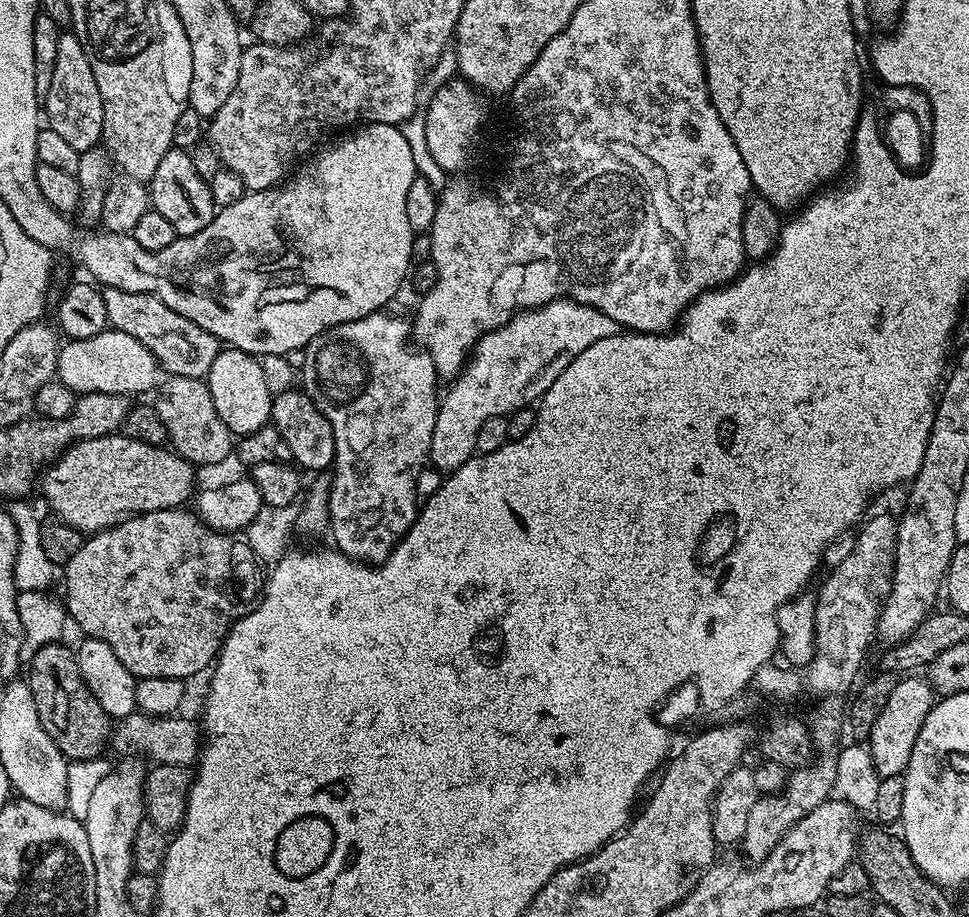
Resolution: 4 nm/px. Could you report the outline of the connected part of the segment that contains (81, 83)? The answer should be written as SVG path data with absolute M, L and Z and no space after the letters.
M61 31L58 38L58 58L54 58L54 74L50 78L50 90L42 97L42 112L48 115L47 127L63 137L68 145L82 153L101 143L104 134L104 99L98 94L98 82L94 82L94 70L90 70L90 58L82 50L76 33Z

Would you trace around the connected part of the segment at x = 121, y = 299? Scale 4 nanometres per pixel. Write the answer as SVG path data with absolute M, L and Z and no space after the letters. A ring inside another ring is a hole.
M104 288L103 293L109 325L115 331L130 334L130 338L138 338L142 346L156 355L165 373L186 378L207 377L214 358L222 351L216 337L190 322L190 318L182 318L182 314L170 310L170 306L156 296L117 288Z

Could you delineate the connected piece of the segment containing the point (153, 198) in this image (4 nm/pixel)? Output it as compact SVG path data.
M180 146L171 148L166 158L158 162L158 170L154 170L146 185L151 211L163 214L170 226L174 226L177 237L193 236L198 234L198 230L206 230L206 226L210 226L217 214L218 207L211 196L209 183L203 181L201 175L194 170L194 162L189 153L183 152Z

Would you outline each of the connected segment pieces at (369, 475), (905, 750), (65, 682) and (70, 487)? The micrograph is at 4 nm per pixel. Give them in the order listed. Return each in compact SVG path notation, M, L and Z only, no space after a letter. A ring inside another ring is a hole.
M387 311L371 312L369 316L363 316L350 322L336 324L333 328L326 329L322 334L315 336L308 347L303 349L304 368L302 364L302 390L322 410L322 414L330 422L334 430L334 446L336 458L334 461L334 473L332 484L328 491L328 523L330 533L336 539L335 547L353 560L359 560L365 564L381 563L396 549L396 543L410 530L410 526L416 521L418 501L416 499L416 475L420 469L429 463L430 438L434 434L434 422L436 421L436 409L438 407L438 391L436 392L436 367L430 358L430 354L419 347L408 345L410 340L410 324L400 316L387 316Z
M908 674L897 679L890 699L886 702L882 714L878 714L878 722L870 730L866 746L870 750L870 758L874 758L874 770L882 776L903 776L908 768L910 754L914 750L914 742L918 742L918 730L922 730L922 722L926 722L926 714L930 714L934 703L932 685L919 675Z
M64 642L44 645L34 654L27 668L26 682L34 694L38 718L46 734L50 734L54 746L58 746L64 759L69 762L95 761L99 757L96 755L104 747L109 747L114 721L106 714L106 710L102 710L90 686L86 686L73 649L68 649Z
M123 434L77 440L42 476L44 496L63 523L91 534L141 512L178 508L193 499L197 469L164 446L147 444Z

